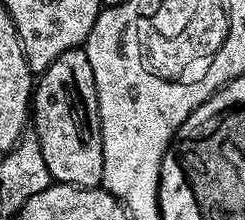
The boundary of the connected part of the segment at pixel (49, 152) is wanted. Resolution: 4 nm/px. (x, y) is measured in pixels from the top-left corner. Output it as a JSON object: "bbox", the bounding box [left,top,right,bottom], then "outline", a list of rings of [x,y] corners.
{"bbox":[33,48,103,189],"outline":[[[86,48],[65,51],[44,73],[38,74],[33,89],[33,136],[39,140],[45,167],[61,185],[78,185],[80,189],[93,189],[103,184],[103,132],[97,99],[97,83],[89,63]]]}

